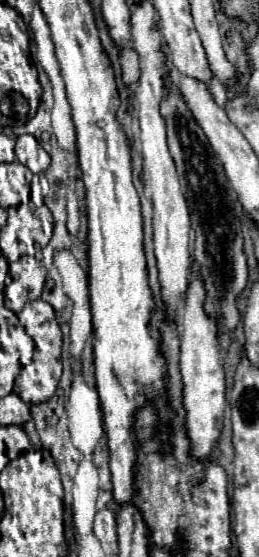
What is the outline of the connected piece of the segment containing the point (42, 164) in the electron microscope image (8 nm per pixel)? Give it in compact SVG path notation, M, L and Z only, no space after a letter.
M20 135L16 141L16 159L24 163L32 173L44 173L50 165L50 155L32 135Z

